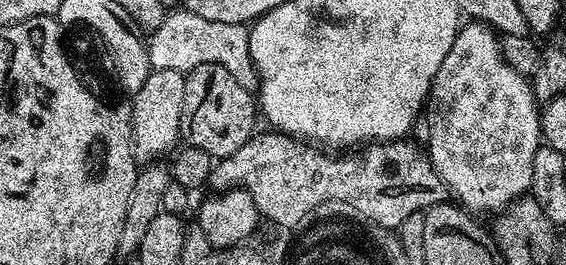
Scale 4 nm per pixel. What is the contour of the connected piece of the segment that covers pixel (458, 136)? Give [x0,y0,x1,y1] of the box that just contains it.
[423,22,543,214]

